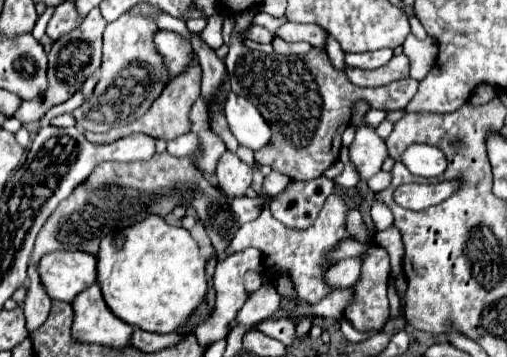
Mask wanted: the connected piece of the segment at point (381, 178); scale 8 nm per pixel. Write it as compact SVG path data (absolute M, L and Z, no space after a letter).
M378 172L376 175L371 177L368 180L369 188L374 192L378 193L386 188L388 188L391 184L392 176L390 172Z

